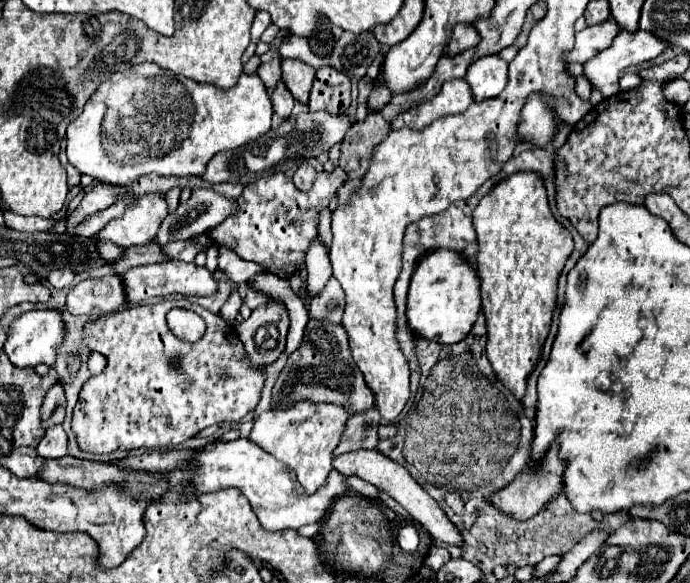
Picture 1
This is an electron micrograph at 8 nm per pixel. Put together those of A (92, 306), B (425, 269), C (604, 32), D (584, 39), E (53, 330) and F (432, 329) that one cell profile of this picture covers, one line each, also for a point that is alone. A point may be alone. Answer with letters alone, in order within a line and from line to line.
A
B F
C D
E

